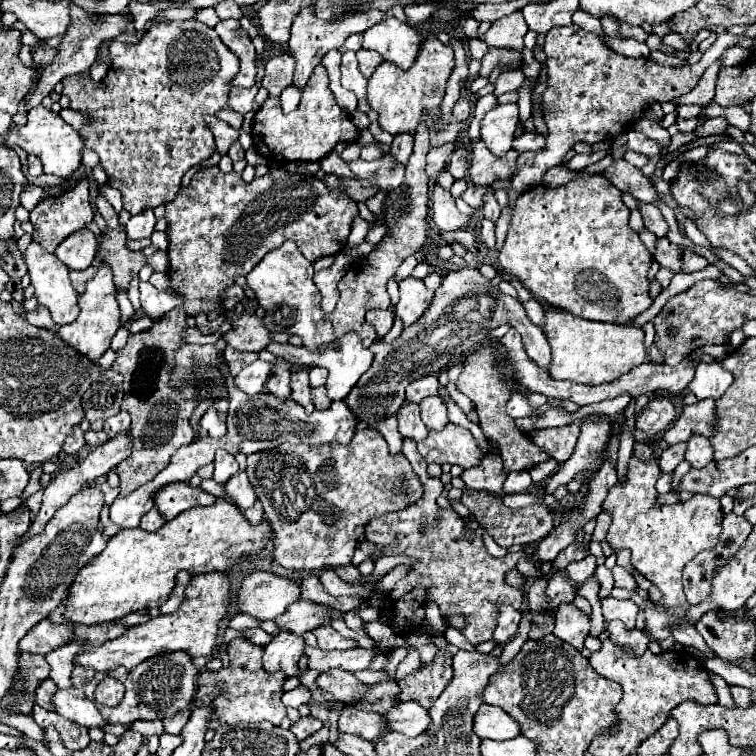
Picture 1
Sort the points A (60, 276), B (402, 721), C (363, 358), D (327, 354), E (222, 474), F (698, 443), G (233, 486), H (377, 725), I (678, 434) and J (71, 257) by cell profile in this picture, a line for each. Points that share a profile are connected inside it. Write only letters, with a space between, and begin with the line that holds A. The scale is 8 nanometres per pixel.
A
B
C D
E
F
G
H
I
J

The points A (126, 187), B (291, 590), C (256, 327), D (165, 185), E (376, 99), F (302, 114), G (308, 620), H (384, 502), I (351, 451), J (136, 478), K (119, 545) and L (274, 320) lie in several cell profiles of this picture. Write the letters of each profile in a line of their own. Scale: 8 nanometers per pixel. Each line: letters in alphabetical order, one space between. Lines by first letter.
A D
B
C
E
F
G
H I
J
K
L

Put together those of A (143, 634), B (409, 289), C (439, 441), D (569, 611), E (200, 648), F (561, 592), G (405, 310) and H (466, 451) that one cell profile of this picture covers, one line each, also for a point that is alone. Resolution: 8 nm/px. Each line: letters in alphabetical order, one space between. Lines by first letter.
A E
B G
C H
D
F

